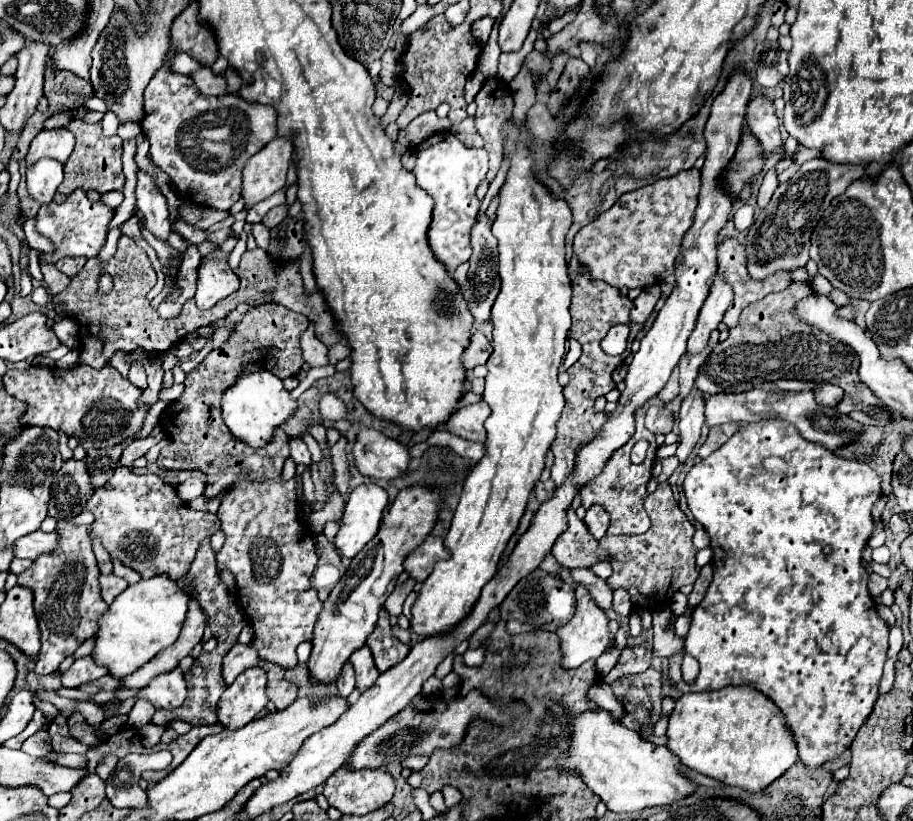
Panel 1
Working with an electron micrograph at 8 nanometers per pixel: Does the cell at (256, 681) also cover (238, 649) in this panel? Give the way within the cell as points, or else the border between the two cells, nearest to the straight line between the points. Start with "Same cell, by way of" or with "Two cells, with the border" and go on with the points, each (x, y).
Two cells, with the border (227, 685), (231, 685), (234, 682), (234, 679), (242, 671), (245, 671), (247, 668), (257, 666)

